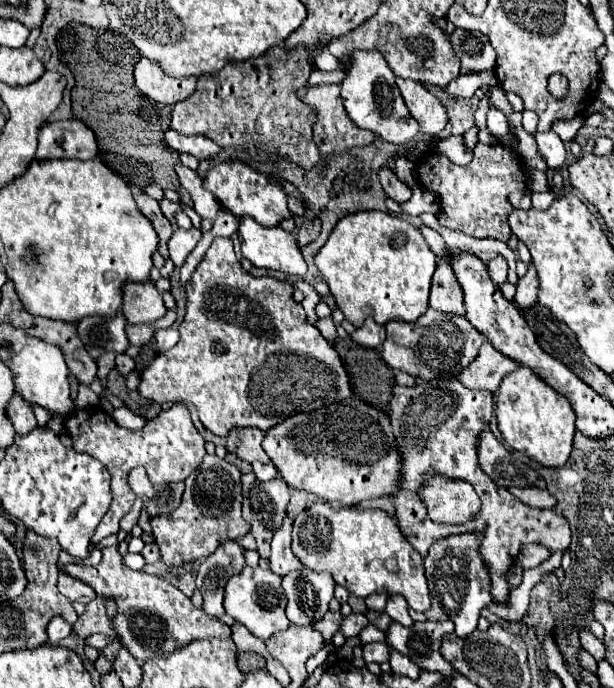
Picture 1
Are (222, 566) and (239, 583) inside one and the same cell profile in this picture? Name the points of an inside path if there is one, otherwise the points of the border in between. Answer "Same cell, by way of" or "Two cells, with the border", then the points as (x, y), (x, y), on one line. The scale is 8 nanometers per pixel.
Two cells, with the border (225, 612), (223, 601), (225, 596), (226, 584), (234, 574), (240, 573), (245, 568), (245, 565)

